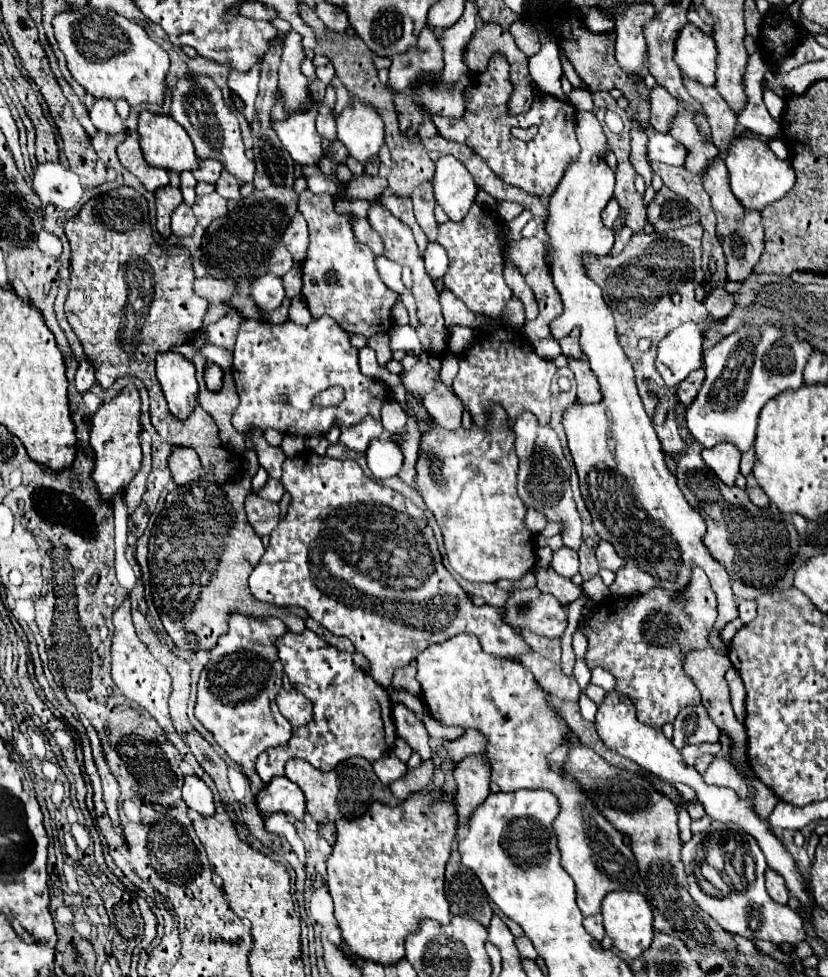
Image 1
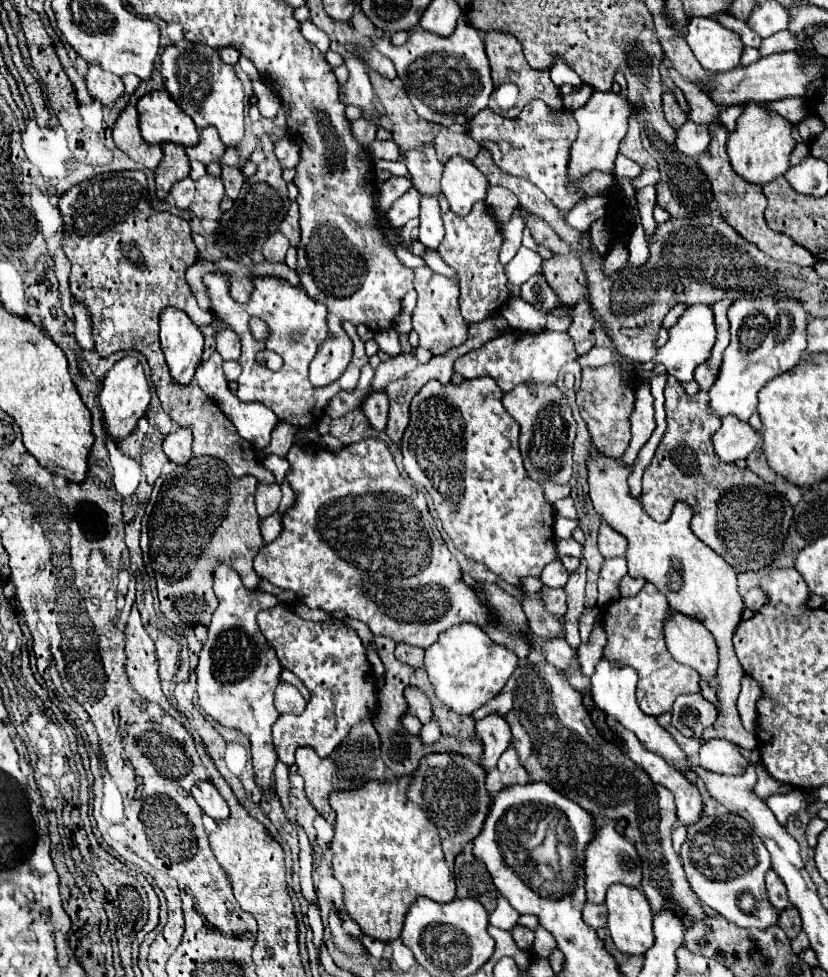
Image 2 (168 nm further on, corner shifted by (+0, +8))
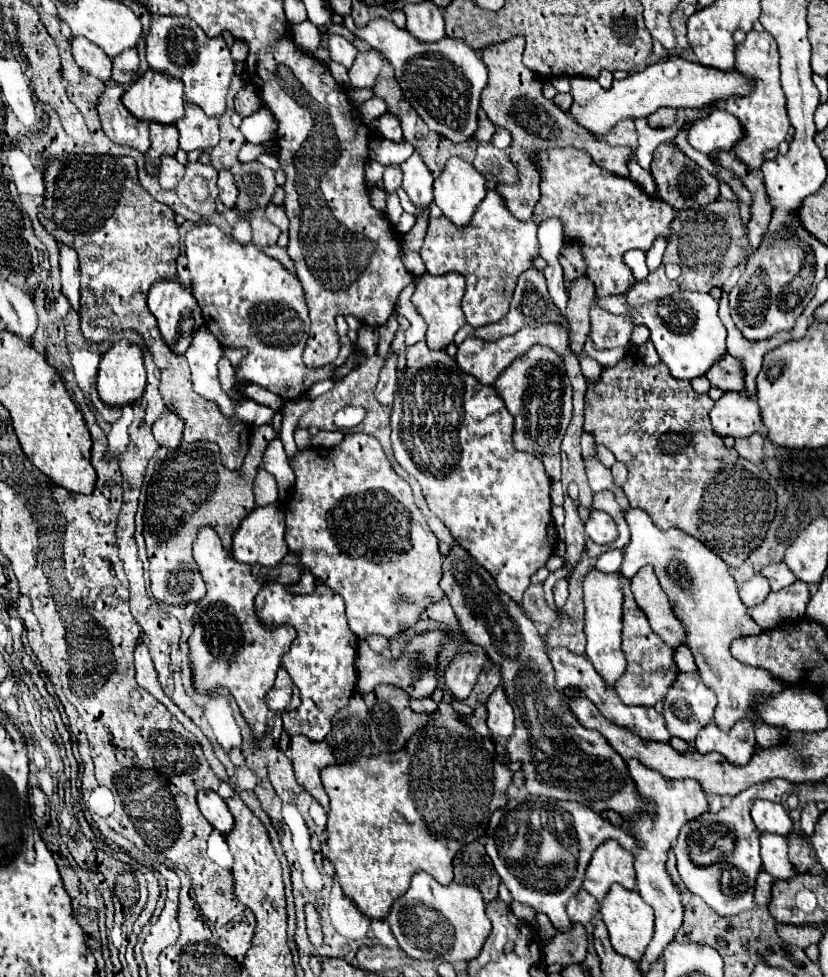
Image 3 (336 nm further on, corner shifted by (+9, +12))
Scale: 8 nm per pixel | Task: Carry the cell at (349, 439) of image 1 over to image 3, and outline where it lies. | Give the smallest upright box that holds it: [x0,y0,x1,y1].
[374,351,398,407]

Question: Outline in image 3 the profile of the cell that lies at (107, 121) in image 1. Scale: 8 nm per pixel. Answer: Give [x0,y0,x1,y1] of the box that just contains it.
[70,37,112,81]

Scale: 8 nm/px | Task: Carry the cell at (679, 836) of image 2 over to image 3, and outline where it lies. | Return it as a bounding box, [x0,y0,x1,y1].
[666,848,687,892]

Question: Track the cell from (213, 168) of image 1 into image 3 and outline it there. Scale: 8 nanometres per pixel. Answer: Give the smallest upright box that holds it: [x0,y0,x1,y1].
[176,103,218,151]

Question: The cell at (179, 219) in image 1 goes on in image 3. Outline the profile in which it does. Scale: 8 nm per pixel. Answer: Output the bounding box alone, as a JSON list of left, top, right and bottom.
[158,155,184,191]

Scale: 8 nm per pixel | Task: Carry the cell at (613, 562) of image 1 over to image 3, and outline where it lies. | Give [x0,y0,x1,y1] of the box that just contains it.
[586,511,618,545]

